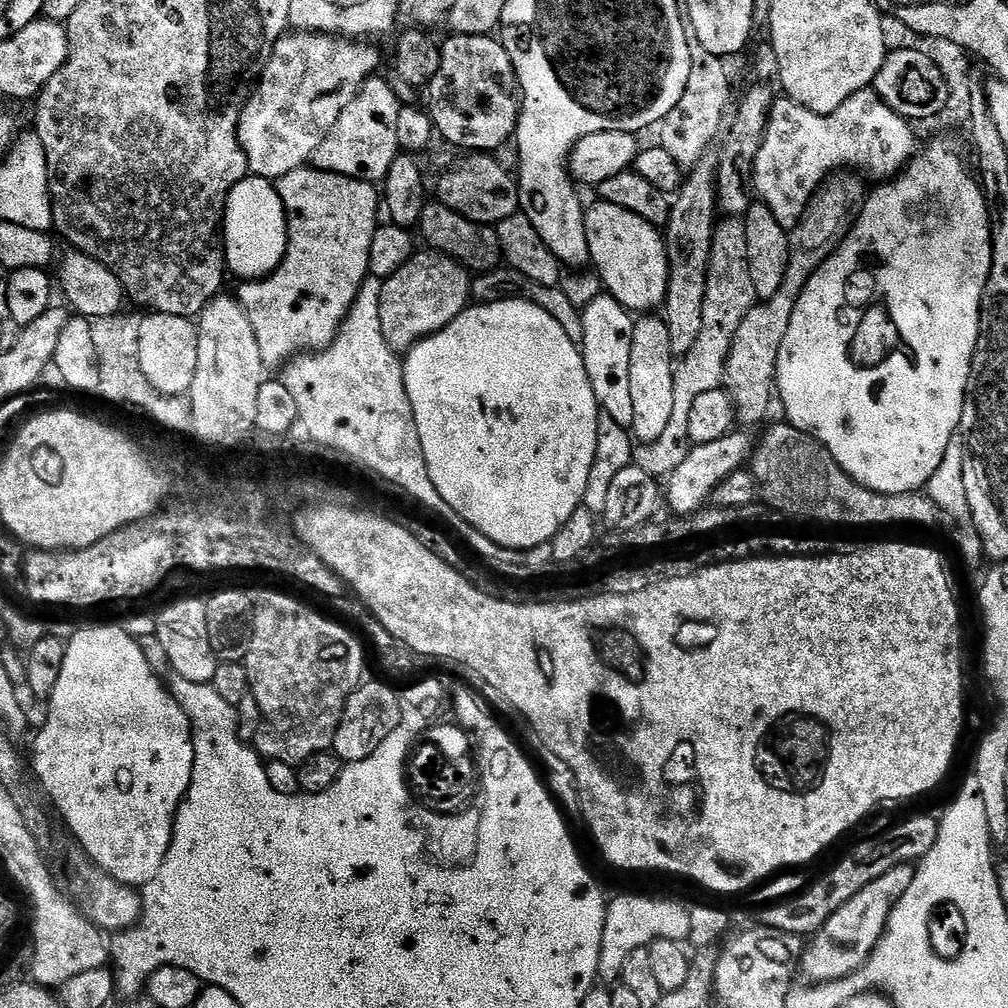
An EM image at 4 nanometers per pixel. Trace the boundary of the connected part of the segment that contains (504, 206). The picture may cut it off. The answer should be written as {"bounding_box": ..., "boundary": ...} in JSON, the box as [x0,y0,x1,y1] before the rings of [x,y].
{"bounding_box":[435,154,520,226],"boundary":[[[468,154],[465,160],[460,160],[436,184],[435,199],[450,210],[462,214],[462,218],[470,218],[479,224],[495,226],[506,218],[520,212],[520,186],[515,175],[512,176],[495,160],[492,154]]]}

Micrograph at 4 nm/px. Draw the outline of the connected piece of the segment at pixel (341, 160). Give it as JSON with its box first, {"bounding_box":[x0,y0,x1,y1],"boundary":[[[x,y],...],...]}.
{"bounding_box":[312,77,403,183],"boundary":[[[368,77],[359,94],[342,110],[338,121],[312,156],[313,167],[368,183],[383,183],[390,166],[400,155],[398,117],[403,105],[394,94],[391,83],[378,77]]]}

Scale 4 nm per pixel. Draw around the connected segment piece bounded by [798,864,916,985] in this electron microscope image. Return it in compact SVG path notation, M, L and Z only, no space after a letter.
M913 865L894 866L894 870L886 870L882 878L874 878L870 886L858 890L858 894L854 894L854 898L839 908L807 941L798 961L799 975L805 976L809 985L829 984L853 976L858 969L863 968L888 928L888 919L894 906L898 906L902 894L910 890L910 882L914 882L915 877L916 868Z

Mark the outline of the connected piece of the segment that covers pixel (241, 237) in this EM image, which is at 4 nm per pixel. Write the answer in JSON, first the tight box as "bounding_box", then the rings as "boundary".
{"bounding_box":[222,174,288,281],"boundary":[[[249,174],[242,182],[232,187],[228,195],[228,205],[224,208],[222,239],[227,271],[231,275],[233,272],[238,278],[237,281],[263,280],[265,276],[271,276],[276,271],[276,268],[284,261],[284,255],[288,249],[288,215],[280,192],[273,181]]]}

